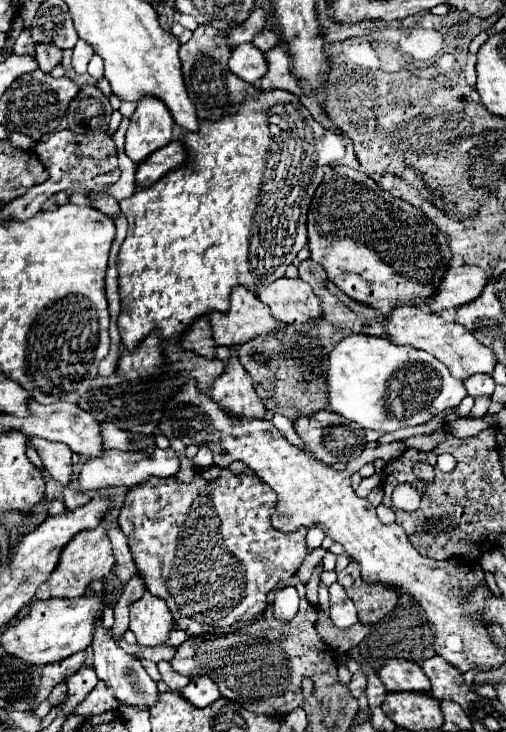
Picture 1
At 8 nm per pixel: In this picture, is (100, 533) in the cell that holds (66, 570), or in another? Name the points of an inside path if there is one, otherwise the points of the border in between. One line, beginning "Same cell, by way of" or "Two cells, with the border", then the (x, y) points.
Same cell, by way of (82, 563)

